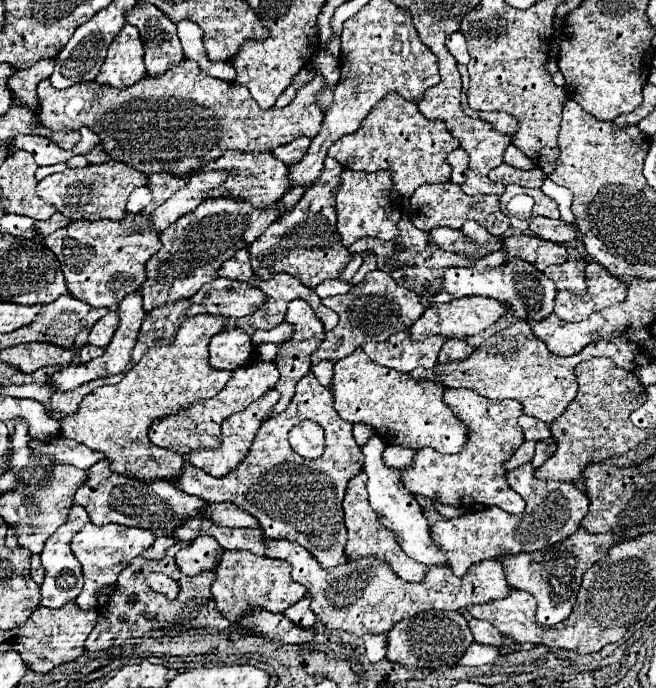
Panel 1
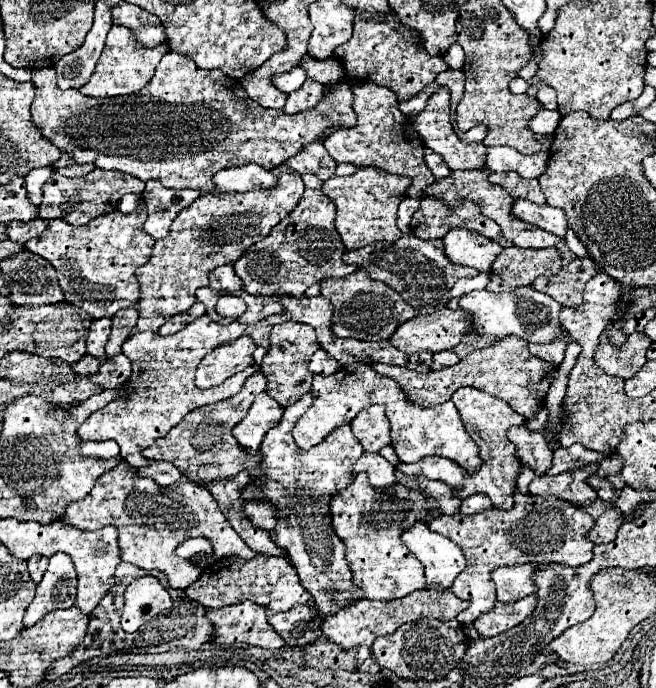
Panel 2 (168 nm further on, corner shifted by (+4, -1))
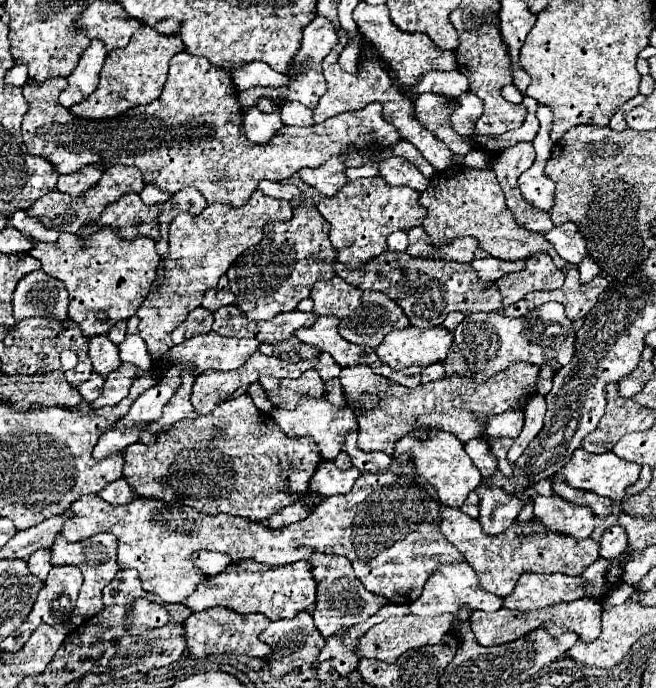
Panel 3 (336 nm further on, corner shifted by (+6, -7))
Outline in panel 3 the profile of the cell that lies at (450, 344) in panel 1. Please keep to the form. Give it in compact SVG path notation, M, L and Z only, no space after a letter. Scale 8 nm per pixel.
M437 362L437 364L431 364L431 366L425 366L423 368L421 382L427 384L427 382L433 382L433 380L441 380L443 376L445 376L445 368L443 368L441 362Z

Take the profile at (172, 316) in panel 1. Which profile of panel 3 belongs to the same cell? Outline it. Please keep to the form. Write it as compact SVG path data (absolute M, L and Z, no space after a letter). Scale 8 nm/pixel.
M195 308L187 320L171 334L173 342L175 344L181 344L183 340L191 338L193 334L207 334L211 332L211 326L213 326L213 314L205 308Z

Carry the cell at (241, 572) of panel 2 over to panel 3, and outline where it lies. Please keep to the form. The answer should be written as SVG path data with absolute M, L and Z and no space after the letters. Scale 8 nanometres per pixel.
M239 560L227 566L221 574L203 578L195 592L185 598L185 606L193 612L205 610L209 606L225 606L235 612L261 612L269 620L283 620L295 618L299 612L307 610L307 606L315 604L317 584L311 574L309 562L293 562L287 566L263 568L259 562L253 560Z

